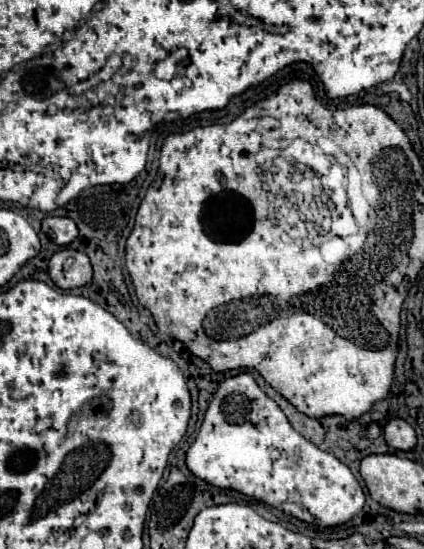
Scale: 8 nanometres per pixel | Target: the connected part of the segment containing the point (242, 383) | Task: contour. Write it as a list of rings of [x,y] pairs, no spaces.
[[[247,372],[221,382],[185,462],[193,476],[215,488],[237,490],[319,528],[345,524],[365,504],[353,472],[295,432],[281,408]]]

